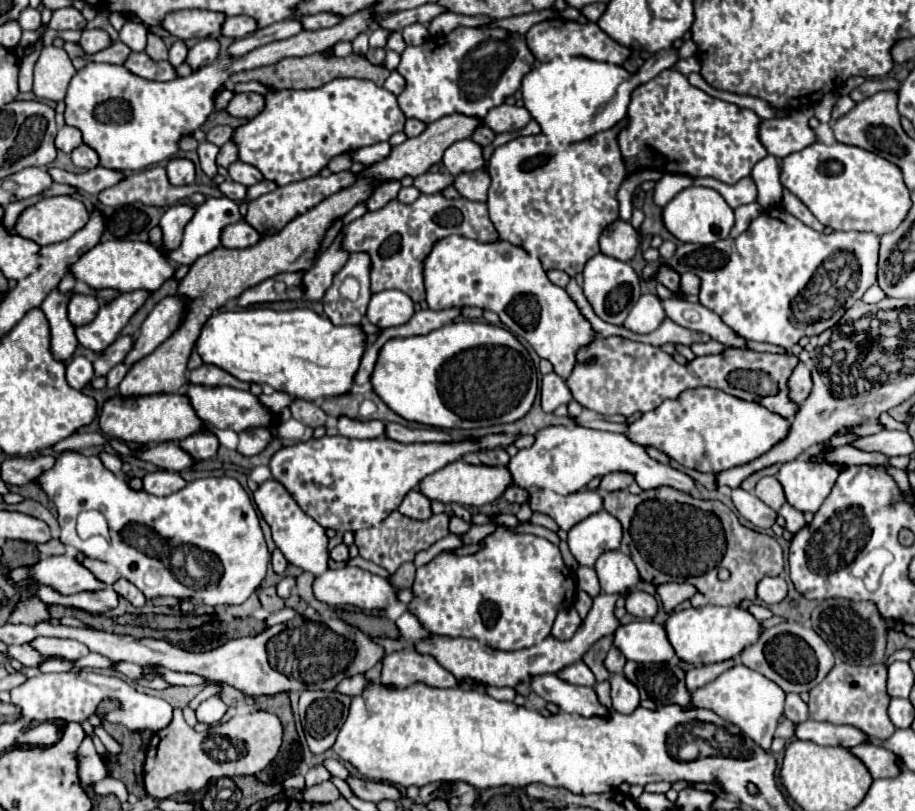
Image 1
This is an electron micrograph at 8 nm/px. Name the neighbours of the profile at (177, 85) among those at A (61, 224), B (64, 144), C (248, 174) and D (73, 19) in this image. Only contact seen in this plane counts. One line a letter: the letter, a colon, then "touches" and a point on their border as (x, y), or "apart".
A: apart
B: touches (78, 130)
C: apart
D: apart

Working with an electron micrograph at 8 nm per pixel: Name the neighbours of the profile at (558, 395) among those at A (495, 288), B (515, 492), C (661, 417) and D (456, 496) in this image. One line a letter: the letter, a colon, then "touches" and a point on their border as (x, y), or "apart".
A: touches (558, 375)
B: apart
C: apart
D: apart

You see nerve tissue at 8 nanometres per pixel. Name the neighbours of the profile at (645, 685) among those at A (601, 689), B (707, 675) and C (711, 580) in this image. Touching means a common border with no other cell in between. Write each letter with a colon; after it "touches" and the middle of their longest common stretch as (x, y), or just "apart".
A: apart
B: touches (686, 683)
C: apart

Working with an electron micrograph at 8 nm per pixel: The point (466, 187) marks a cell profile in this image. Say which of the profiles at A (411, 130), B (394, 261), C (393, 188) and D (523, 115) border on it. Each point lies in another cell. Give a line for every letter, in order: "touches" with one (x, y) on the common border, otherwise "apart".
A: apart
B: touches (472, 200)
C: apart
D: apart

